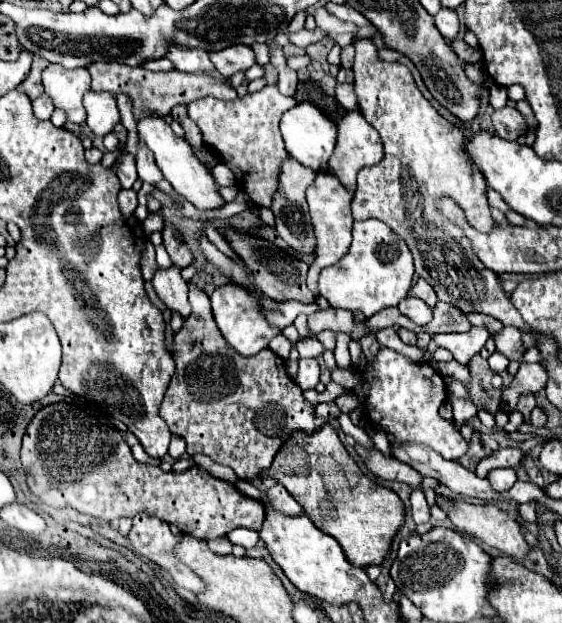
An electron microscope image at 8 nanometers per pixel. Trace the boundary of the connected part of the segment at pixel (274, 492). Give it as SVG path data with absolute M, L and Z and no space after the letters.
M276 483L274 487L270 487L266 491L266 497L268 497L268 503L272 507L276 507L278 511L282 511L286 515L300 515L302 513L302 507L298 505L298 501L280 483Z

